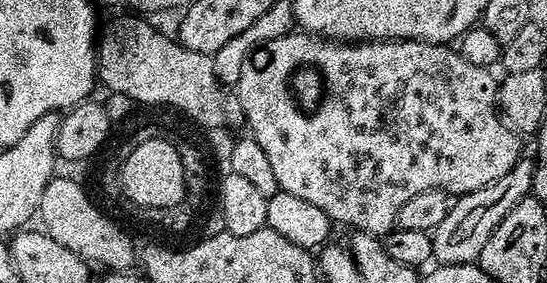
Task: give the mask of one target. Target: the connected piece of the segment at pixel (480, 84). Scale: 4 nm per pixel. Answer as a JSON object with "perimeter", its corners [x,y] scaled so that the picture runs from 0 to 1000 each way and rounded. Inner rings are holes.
{"perimeter":[[[528,117],[503,141],[484,141],[457,177],[453,201],[446,201],[446,230],[439,230],[431,318],[442,406],[457,445],[455,473],[475,512],[475,527],[483,527],[483,555],[490,555],[490,583],[497,583],[497,611],[505,611],[510,664],[578,724],[612,792],[627,788],[647,816],[671,816],[675,830],[700,837],[722,809],[728,739],[739,724],[739,710],[746,710],[746,696],[761,696],[761,682],[777,675],[814,675],[824,696],[859,686],[896,654],[943,583],[956,544],[947,509],[951,477],[914,403],[912,283],[907,272],[903,279],[903,258],[894,237],[848,216],[841,184],[814,152],[770,152],[764,138],[612,145],[565,117]]]}

